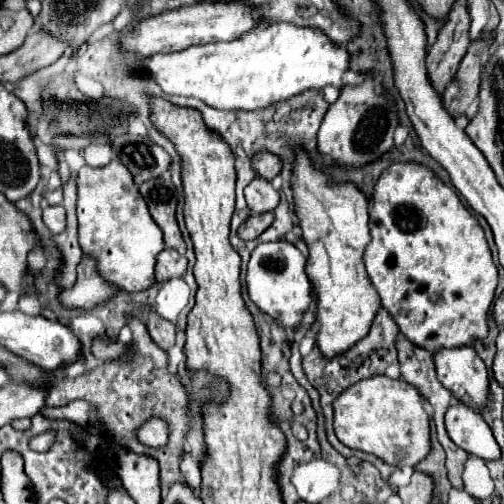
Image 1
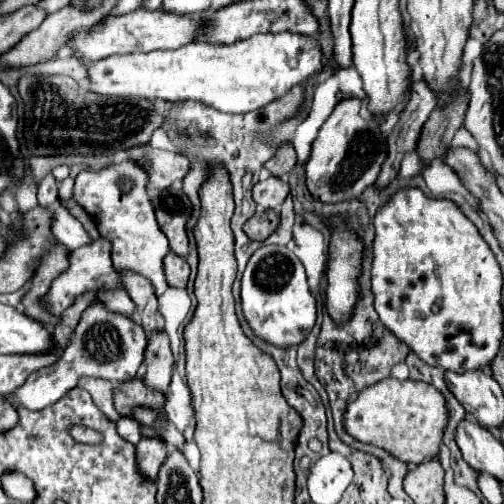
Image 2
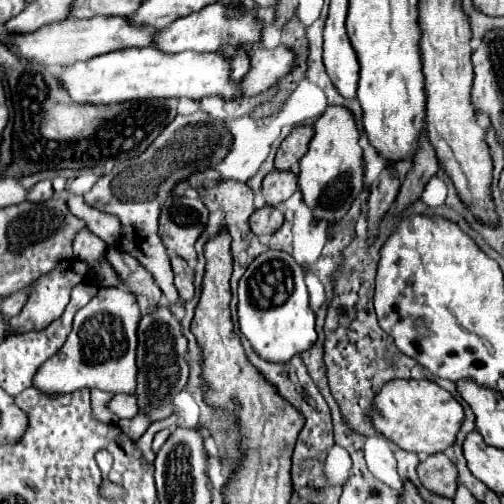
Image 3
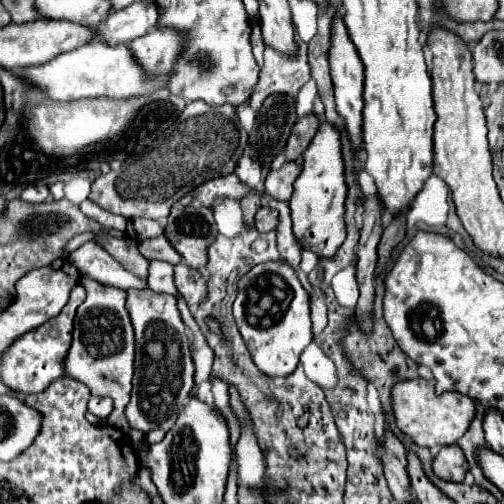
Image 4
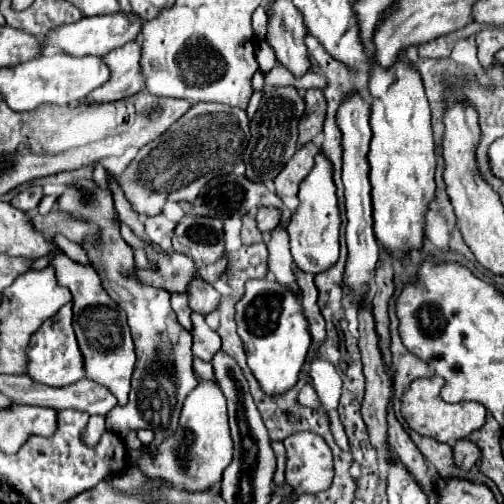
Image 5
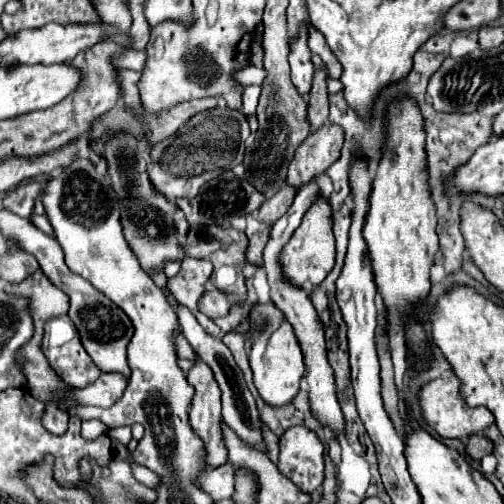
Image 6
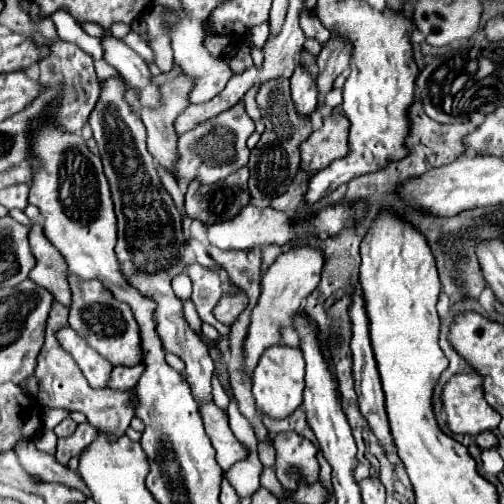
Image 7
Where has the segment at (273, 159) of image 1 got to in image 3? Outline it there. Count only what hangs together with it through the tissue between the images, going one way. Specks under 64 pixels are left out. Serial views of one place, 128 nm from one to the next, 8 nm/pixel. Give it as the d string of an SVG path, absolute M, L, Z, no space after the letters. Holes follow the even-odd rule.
M296 126L292 134L284 138L284 142L280 144L274 158L274 166L278 170L290 170L294 164L298 164L300 158L306 154L312 136L314 136L312 126Z

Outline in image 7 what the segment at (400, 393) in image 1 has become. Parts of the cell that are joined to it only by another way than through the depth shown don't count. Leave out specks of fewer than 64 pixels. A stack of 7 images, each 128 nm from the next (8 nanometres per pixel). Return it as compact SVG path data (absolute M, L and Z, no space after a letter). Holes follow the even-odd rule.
M474 370L456 374L446 382L442 390L442 410L446 414L446 426L456 434L476 436L500 424L500 414L488 408L482 378Z

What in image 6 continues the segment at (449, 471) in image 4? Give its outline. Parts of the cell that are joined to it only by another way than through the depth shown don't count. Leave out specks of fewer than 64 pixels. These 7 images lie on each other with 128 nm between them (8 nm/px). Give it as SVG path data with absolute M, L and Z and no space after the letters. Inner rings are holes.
M474 434L466 442L466 454L472 460L482 460L482 456L486 456L490 452L492 452L492 442L484 434Z

